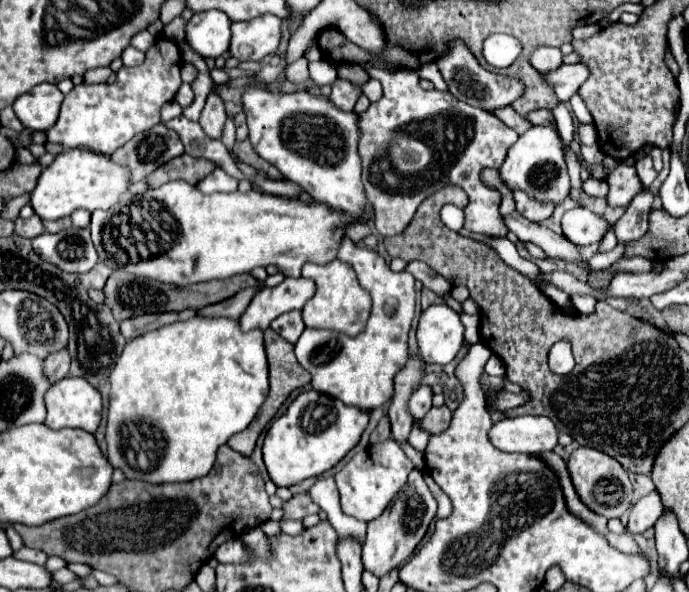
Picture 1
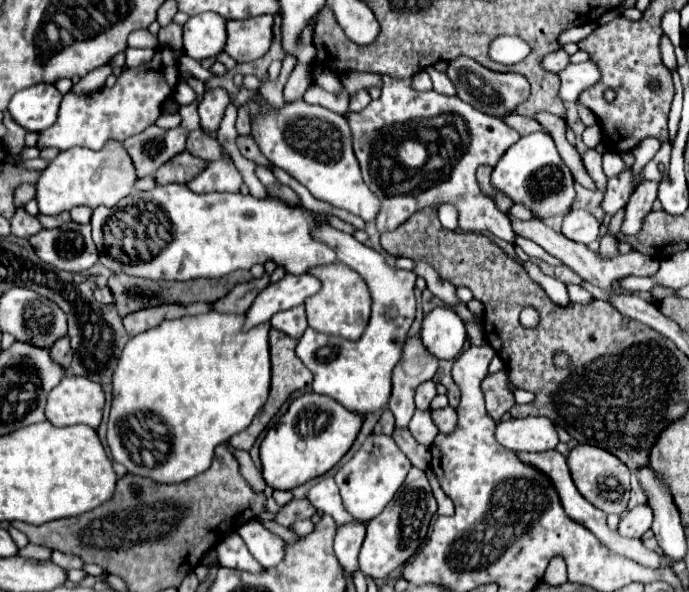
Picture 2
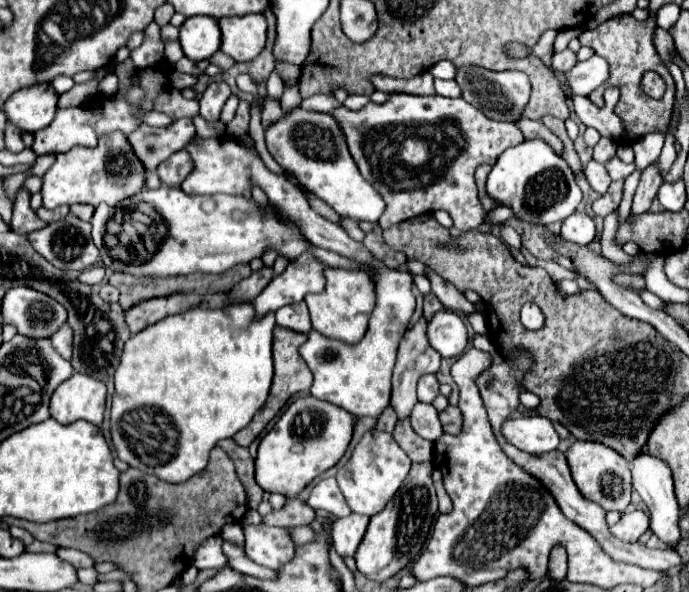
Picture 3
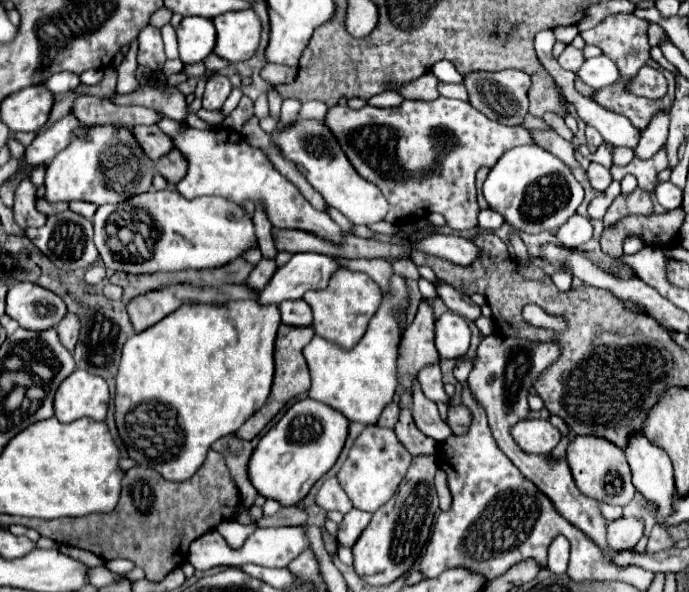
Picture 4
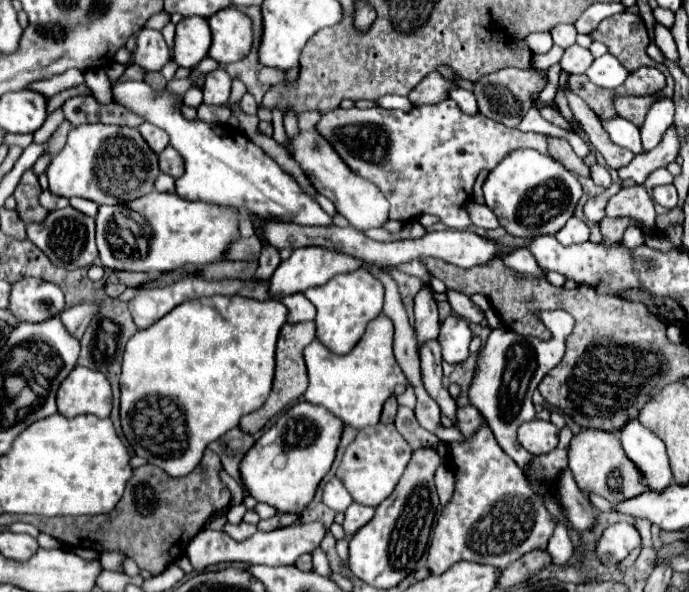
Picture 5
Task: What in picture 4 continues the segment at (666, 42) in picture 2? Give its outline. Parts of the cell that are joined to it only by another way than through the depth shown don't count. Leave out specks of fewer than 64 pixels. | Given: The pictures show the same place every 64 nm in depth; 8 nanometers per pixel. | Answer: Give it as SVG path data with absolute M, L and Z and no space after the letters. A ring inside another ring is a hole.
M648 22L648 41L650 46L659 46L660 42L664 40L664 38L668 38L667 34L664 32L664 30L660 27L660 25Z

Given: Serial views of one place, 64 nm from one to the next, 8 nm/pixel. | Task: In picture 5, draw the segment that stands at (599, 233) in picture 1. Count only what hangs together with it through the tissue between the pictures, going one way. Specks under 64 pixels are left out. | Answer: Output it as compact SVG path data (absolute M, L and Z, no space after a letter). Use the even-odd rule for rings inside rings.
M572 216L566 226L556 234L558 242L564 244L564 246L570 246L570 244L580 244L580 242L586 242L590 236L590 230L588 230L588 224L576 216Z

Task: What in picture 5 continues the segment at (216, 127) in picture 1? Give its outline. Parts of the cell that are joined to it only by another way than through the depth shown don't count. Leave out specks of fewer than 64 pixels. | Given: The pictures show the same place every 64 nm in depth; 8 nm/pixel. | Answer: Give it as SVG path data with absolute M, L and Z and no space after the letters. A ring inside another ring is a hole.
M222 66L208 72L204 76L204 86L202 86L204 104L214 104L214 106L226 104L230 98L230 82L232 82L232 78Z

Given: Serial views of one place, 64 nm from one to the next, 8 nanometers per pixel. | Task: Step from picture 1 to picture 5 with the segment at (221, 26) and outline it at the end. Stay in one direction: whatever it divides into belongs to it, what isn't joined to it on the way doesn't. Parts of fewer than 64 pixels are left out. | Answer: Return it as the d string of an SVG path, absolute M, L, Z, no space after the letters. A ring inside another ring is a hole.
M200 16L182 18L176 24L172 60L182 68L194 68L210 48L208 20Z

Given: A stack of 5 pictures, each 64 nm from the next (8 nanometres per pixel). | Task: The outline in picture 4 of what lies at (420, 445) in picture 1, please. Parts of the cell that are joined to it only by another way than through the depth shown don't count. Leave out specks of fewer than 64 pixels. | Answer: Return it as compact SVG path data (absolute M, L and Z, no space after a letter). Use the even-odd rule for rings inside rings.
M415 378L413 380L413 403L412 416L416 426L430 438L442 442L448 436L452 436L452 430L442 422L440 414L438 414L438 406L436 402L428 400L422 392L420 392L420 384Z

